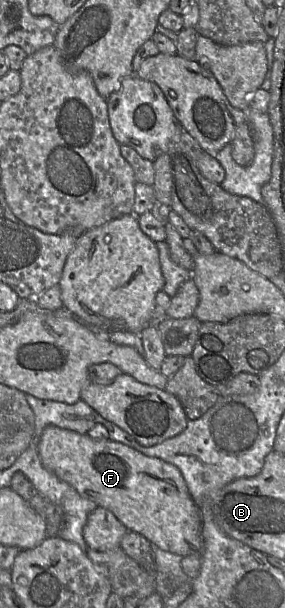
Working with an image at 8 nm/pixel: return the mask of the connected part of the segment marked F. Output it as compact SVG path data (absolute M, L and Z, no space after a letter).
M49 425L43 430L38 453L44 468L73 487L83 498L112 512L128 531L141 534L151 545L164 551L182 557L202 557L204 541L200 508L189 494L184 478L176 466L159 458L145 456L122 443L109 439L94 440L87 434L79 434L54 425Z

